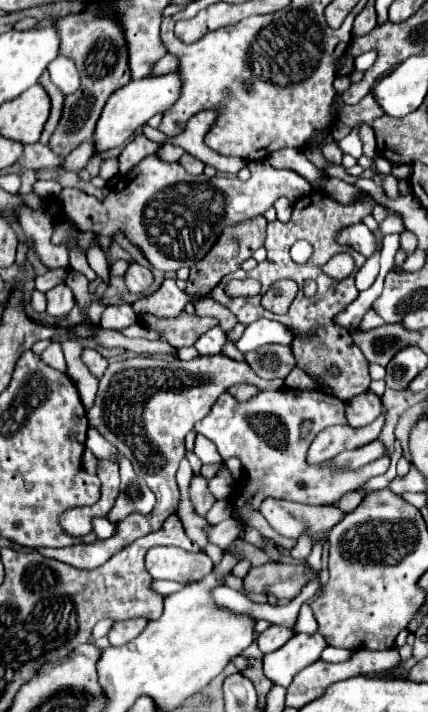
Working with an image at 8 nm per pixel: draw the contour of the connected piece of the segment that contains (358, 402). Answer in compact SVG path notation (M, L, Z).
M373 391L359 393L353 397L353 401L345 403L345 411L347 423L351 427L363 427L381 415L381 397L377 397Z

